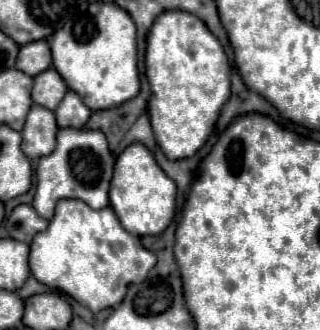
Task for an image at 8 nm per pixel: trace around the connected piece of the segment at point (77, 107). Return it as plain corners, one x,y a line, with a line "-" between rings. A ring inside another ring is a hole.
68,91
66,97
62,99
62,103
58,105
58,109
54,111
58,127
74,127
74,129
82,129
86,125
86,121
90,119
92,111
84,105
84,101
74,93

